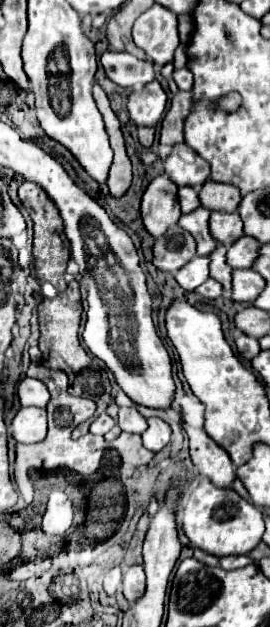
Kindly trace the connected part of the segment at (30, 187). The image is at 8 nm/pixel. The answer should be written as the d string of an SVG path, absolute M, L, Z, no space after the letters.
M23 183L19 187L19 199L23 203L23 207L29 211L33 225L35 225L35 239L33 239L33 257L35 257L35 269L37 269L37 277L51 281L57 289L63 289L65 281L65 267L69 261L69 245L67 245L67 237L63 237L63 221L59 217L59 209L55 209L55 203L47 197L47 193L43 193L43 189L35 183Z

